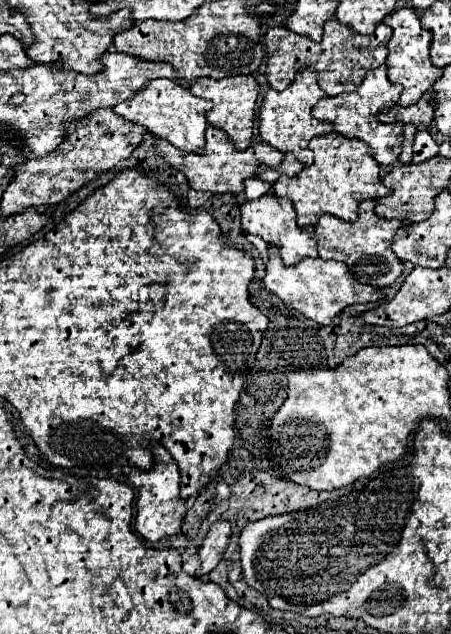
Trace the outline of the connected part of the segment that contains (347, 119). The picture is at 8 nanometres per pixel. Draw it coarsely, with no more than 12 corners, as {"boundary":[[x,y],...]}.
{"boundary":[[387,65],[357,91],[323,97],[313,117],[371,147],[377,163],[399,159],[401,123],[375,113],[397,105]]}

